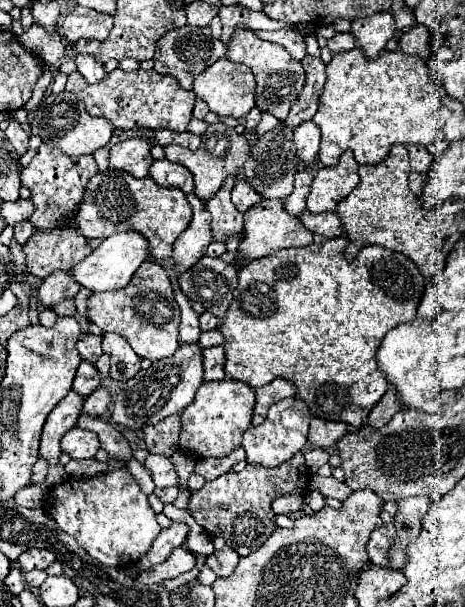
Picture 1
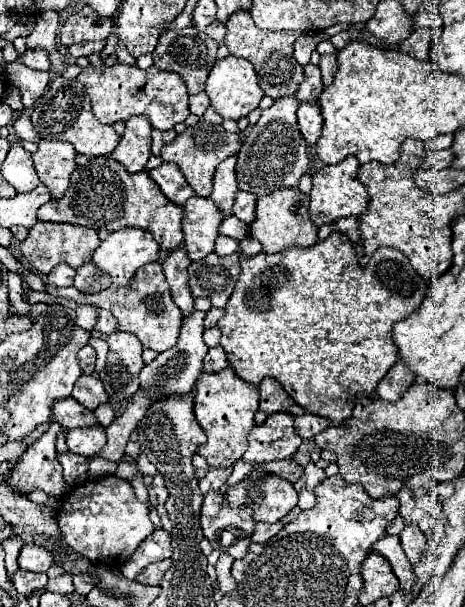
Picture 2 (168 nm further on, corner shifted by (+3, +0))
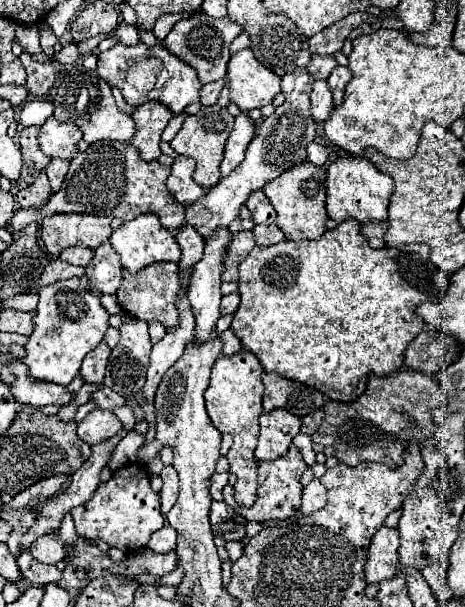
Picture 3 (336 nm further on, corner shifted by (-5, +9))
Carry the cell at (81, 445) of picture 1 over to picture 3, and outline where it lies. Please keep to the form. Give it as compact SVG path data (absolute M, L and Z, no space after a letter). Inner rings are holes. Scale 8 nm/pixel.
M94 409L78 423L78 437L88 445L96 445L114 437L120 429L122 425L112 411Z

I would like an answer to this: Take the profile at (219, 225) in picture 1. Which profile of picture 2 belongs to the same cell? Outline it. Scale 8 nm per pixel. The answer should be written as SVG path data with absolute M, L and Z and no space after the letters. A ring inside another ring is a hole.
M230 156L216 168L216 172L214 172L214 190L210 194L210 198L220 206L220 210L226 216L232 216L232 202L234 202L236 192L238 192L234 166L236 166L236 156Z

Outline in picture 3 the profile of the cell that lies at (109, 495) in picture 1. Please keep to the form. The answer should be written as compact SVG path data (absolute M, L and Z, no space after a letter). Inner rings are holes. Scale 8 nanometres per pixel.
M139 463L128 464L113 471L110 479L96 489L96 493L92 495L90 501L72 509L72 517L74 517L74 525L76 525L78 535L82 535L86 539L102 539L110 547L120 549L122 553L146 547L150 535L164 527L164 517L160 513L160 497L152 491L150 475L146 473L146 468L144 473L144 467L142 466L141 469Z

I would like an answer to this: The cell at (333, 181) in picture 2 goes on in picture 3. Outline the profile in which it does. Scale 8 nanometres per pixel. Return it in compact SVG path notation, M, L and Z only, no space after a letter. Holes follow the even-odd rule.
M340 157L326 169L326 211L328 217L342 223L346 219L366 221L386 221L388 199L394 189L392 177L380 173L372 161L366 157Z

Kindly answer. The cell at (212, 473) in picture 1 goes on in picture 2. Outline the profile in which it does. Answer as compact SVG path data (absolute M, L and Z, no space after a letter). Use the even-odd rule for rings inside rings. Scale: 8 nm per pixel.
M210 468L206 478L200 480L200 490L202 494L206 492L220 492L228 480L228 476L232 474L232 470L216 470L216 468Z

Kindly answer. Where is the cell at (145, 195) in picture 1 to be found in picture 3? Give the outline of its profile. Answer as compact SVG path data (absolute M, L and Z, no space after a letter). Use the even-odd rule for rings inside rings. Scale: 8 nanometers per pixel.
M100 141L90 145L84 153L78 153L70 161L68 175L64 179L64 185L58 193L52 193L52 197L40 207L40 209L18 209L12 217L12 231L24 229L28 223L40 223L44 217L54 213L88 213L88 215L112 215L122 221L132 221L142 213L156 213L164 229L180 229L184 225L184 207L170 195L166 187L166 179L170 175L168 167L162 167L158 161L142 161L138 155L138 149L130 143L120 141Z

